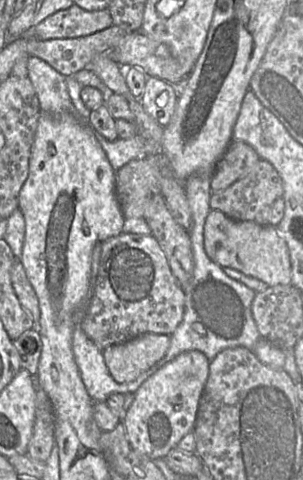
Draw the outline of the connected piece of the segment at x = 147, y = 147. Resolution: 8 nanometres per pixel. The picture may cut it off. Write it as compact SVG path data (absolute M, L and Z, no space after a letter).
M100 134L96 137L115 172L133 159L162 152L161 142L148 141L139 134L134 138L114 141L108 141Z

